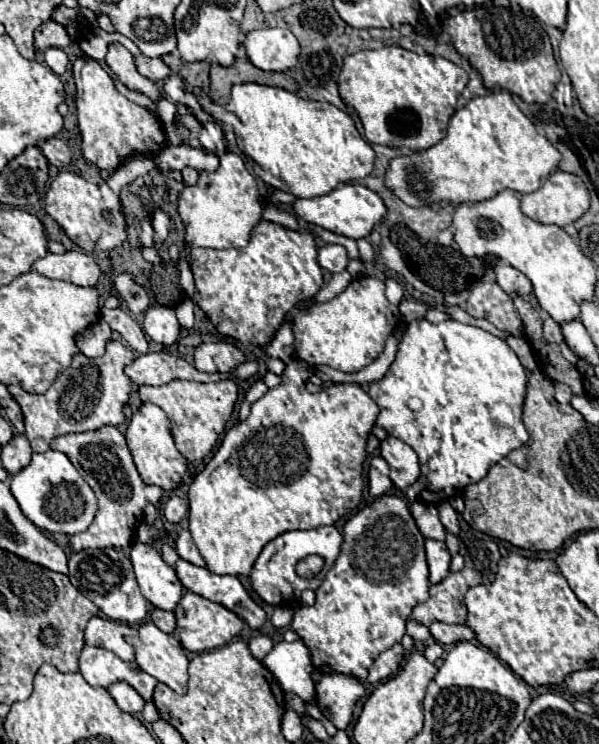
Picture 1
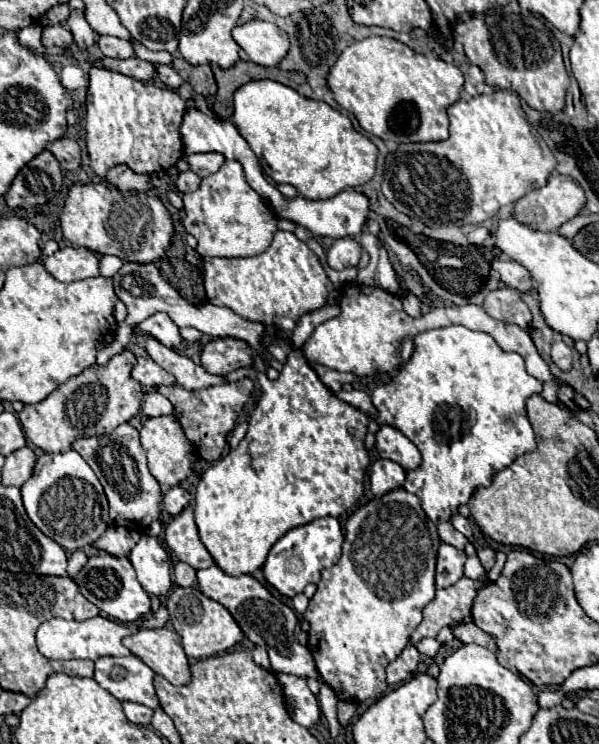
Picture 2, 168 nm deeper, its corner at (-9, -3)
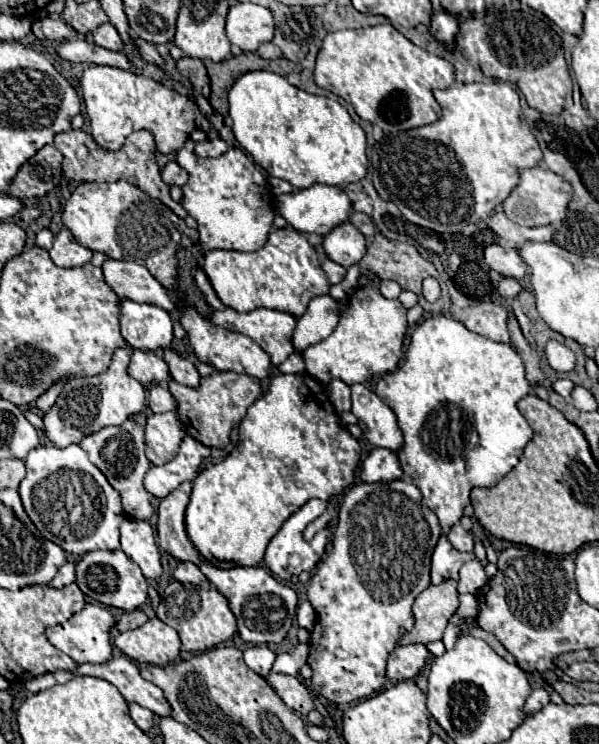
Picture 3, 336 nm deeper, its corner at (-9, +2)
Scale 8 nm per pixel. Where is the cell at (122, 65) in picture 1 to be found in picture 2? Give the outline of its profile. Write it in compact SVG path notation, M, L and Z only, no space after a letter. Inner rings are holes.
M99 37L97 43L99 43L99 47L101 47L105 57L111 57L111 59L131 59L131 57L135 57L131 43L125 41L125 39L119 39L119 37Z

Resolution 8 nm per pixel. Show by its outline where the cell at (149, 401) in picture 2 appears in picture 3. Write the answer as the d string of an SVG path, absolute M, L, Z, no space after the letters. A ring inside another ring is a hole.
M153 384L149 388L149 408L153 412L169 412L169 410L177 408L175 398L171 396L171 392L167 390L165 384Z

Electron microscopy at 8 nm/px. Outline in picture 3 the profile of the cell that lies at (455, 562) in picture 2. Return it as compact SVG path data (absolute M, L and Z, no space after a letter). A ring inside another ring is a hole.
M441 534L431 556L431 584L441 584L449 578L457 580L459 568L469 560L475 560L475 554L455 550L447 536Z

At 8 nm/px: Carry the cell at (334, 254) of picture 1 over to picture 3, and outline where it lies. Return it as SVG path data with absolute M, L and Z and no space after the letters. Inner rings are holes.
M341 222L323 238L323 250L333 262L349 268L365 256L365 236L351 222Z

